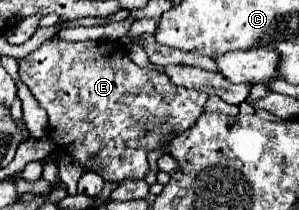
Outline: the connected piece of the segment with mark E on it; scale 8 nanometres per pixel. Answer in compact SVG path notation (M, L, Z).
M51 37L47 39L43 45L39 45L33 53L29 53L27 57L19 59L19 75L23 79L23 83L29 87L29 91L33 93L33 97L39 101L39 105L47 111L47 117L49 117L49 137L55 141L57 145L57 151L65 151L65 153L71 153L75 159L81 161L81 165L89 171L97 171L103 179L107 181L113 181L113 183L121 183L125 179L143 179L145 173L149 171L149 165L147 165L147 151L155 149L155 145L159 143L159 139L171 139L173 135L189 129L197 117L203 113L203 105L207 101L207 95L203 91L195 91L195 89L185 89L185 87L177 87L171 83L171 79L165 75L165 73L157 73L153 69L141 69L137 67L123 49L117 49L113 51L113 41L65 41L65 39L59 39L59 37Z

